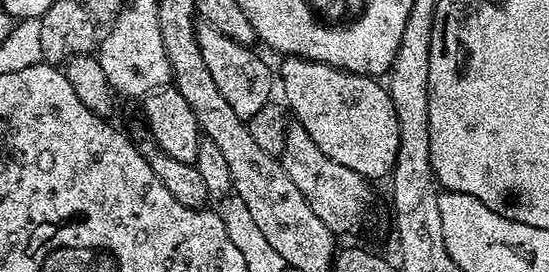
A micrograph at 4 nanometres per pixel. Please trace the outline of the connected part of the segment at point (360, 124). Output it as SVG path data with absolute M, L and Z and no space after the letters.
M289 56L282 62L284 64L277 68L278 79L279 76L283 79L282 99L290 115L298 124L305 126L309 138L313 138L313 142L317 142L317 146L321 146L321 150L333 158L333 162L341 162L341 166L349 166L349 170L368 178L386 177L394 169L399 153L397 110L386 87L378 79L358 76L316 60L304 60L301 56Z

